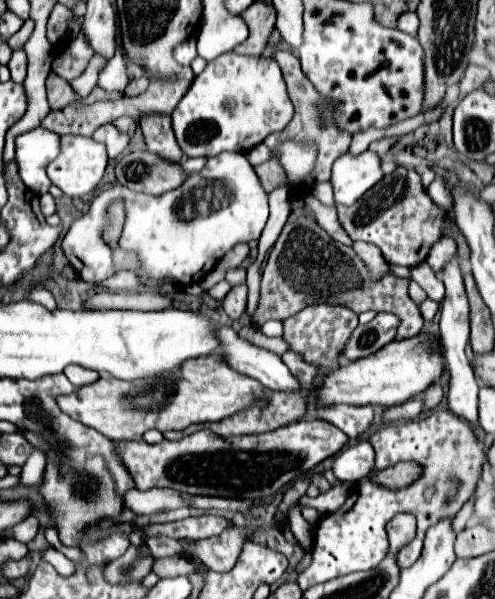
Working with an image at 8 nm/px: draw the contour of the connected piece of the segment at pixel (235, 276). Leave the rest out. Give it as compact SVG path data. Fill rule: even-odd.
M239 266L239 268L235 268L235 270L229 270L227 276L225 276L225 280L227 280L231 286L239 286L239 284L245 284L245 276L247 276L245 268Z

